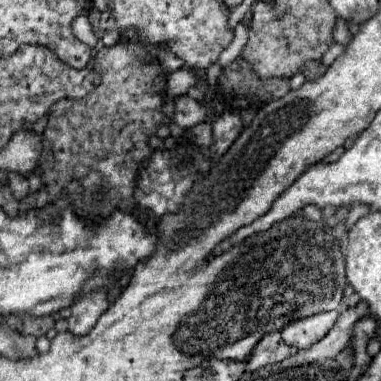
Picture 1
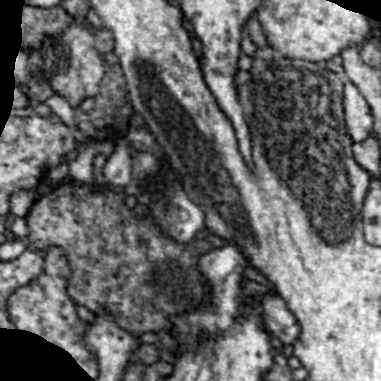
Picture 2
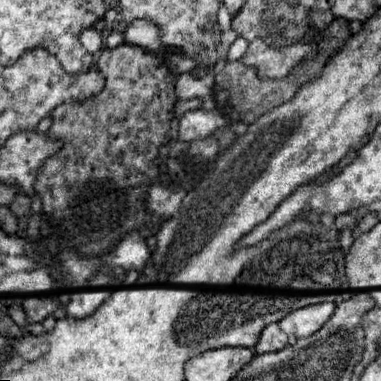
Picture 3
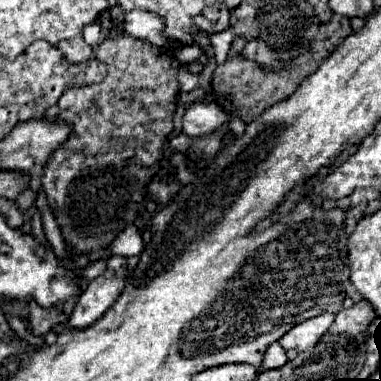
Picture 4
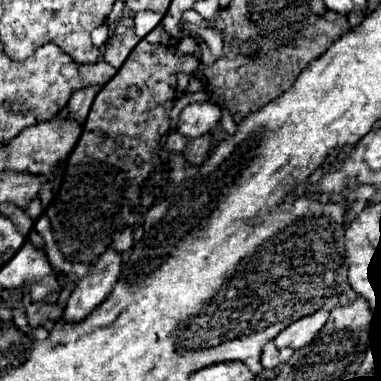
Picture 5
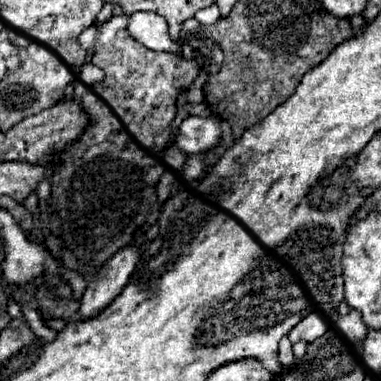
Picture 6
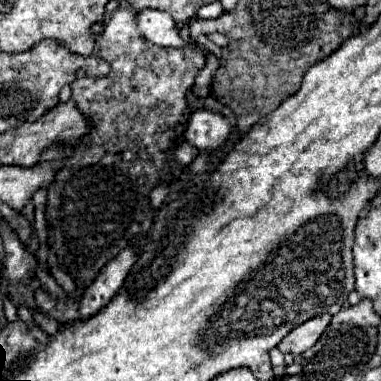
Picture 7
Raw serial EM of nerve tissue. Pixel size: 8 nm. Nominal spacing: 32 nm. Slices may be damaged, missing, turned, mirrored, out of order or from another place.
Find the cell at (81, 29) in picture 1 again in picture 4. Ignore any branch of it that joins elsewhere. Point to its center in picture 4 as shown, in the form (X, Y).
(92, 34)

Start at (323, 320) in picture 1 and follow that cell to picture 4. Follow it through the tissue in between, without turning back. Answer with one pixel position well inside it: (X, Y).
(303, 338)

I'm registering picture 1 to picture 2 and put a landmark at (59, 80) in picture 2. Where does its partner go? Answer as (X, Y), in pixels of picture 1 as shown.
(263, 35)

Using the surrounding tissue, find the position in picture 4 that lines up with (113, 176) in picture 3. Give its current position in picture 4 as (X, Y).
(114, 164)

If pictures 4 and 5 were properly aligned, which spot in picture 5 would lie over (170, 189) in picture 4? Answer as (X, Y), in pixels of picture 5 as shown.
(164, 186)

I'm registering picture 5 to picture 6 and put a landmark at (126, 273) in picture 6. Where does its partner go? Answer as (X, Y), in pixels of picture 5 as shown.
(112, 276)

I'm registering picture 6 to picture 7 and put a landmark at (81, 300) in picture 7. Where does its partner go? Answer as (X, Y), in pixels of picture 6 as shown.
(86, 295)

